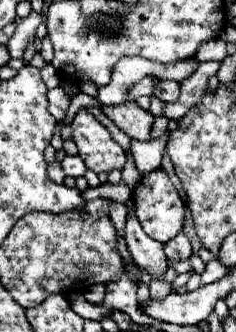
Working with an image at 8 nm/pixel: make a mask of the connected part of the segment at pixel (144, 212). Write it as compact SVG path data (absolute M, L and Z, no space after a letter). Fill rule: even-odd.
M158 169L152 171L148 177L142 177L142 181L138 183L134 195L134 205L136 205L136 217L140 221L140 225L144 227L144 231L160 241L166 243L168 239L172 239L180 229L182 229L182 221L184 221L184 201L180 199L176 187L172 185L170 177L166 175L166 171Z

